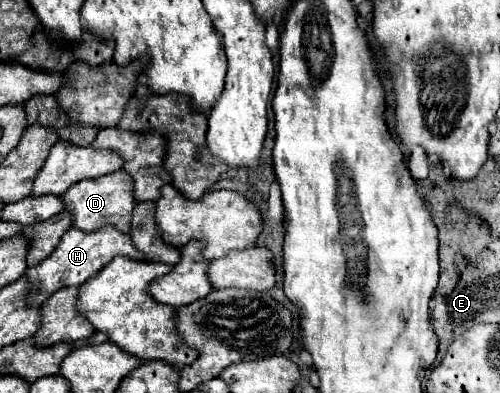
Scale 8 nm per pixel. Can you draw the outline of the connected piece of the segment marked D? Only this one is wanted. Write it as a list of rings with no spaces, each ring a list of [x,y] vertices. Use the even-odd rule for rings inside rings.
[[[115,171],[99,179],[85,179],[83,183],[75,183],[75,187],[69,187],[61,195],[61,201],[65,211],[71,213],[73,227],[85,233],[99,231],[101,227],[107,225],[113,225],[121,233],[127,233],[127,223],[135,207],[135,199],[131,199],[131,187],[127,187],[127,179],[123,179],[123,171]]]

